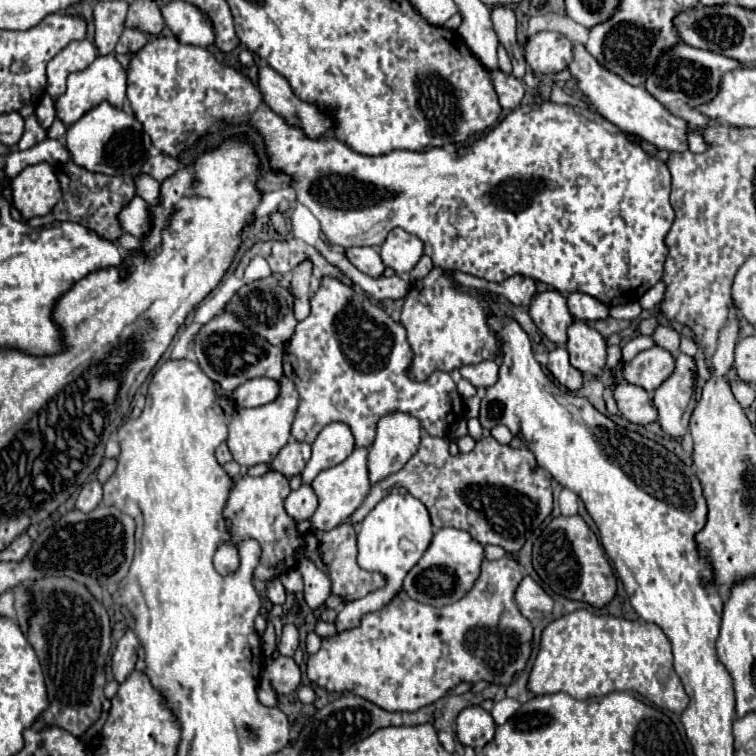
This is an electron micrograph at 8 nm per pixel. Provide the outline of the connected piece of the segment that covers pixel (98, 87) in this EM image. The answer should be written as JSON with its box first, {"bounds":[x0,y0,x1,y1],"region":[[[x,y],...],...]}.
{"bounds":[55,54,125,126],"region":[[[107,54],[107,56],[97,56],[93,64],[89,64],[85,70],[81,72],[73,72],[69,78],[67,78],[67,90],[65,94],[61,94],[57,100],[55,100],[55,112],[57,112],[57,118],[65,124],[65,126],[71,126],[75,124],[85,112],[89,112],[91,108],[95,108],[97,104],[101,104],[103,100],[111,102],[113,106],[121,108],[123,106],[123,100],[125,100],[125,70],[121,68],[121,64],[115,60],[113,54]]]}

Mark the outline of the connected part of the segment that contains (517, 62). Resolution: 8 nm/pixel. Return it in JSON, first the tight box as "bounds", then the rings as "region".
{"bounds":[491,10,527,80],"region":[[[491,10],[491,18],[493,18],[493,28],[497,32],[497,38],[505,46],[505,50],[511,58],[513,76],[517,80],[523,80],[523,76],[527,72],[527,64],[523,60],[523,50],[515,38],[515,14],[513,14],[513,10]]]}

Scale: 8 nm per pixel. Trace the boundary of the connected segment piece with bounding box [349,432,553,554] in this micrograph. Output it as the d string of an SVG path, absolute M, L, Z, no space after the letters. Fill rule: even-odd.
M423 432L419 450L409 458L409 462L395 474L373 484L365 502L351 516L351 524L361 522L371 508L385 498L393 488L407 488L415 498L419 498L429 514L435 528L453 526L465 532L471 532L475 540L483 546L497 544L503 546L509 554L517 554L531 532L549 516L553 506L551 482L541 468L541 486L539 486L539 466L529 448L511 448L499 444L495 438L481 438L469 454L451 456L447 448L447 438L435 438ZM439 510L449 510L453 516L449 522L443 522Z

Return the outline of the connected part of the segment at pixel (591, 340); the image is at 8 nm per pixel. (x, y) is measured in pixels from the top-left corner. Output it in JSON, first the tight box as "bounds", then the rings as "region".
{"bounds":[567,320,605,376],"region":[[[573,320],[567,328],[567,344],[571,364],[579,368],[583,374],[601,376],[605,370],[605,338],[581,320]]]}

